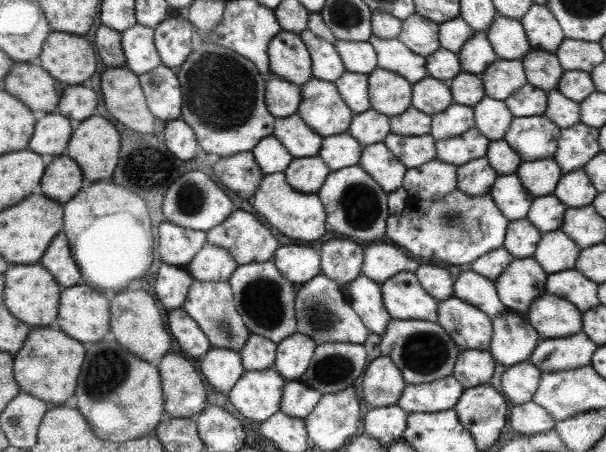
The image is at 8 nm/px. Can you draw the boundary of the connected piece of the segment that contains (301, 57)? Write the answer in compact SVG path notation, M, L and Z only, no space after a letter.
M280 31L268 42L268 73L298 87L311 78L311 60L298 34Z

